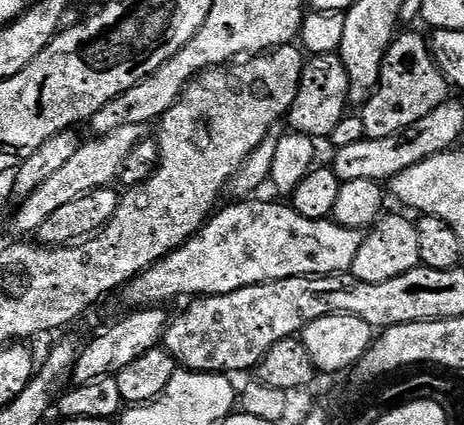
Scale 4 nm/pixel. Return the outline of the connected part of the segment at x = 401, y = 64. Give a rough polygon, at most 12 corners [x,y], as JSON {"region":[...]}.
{"region":[[399,33],[360,110],[366,136],[407,130],[448,100],[429,41]]}

